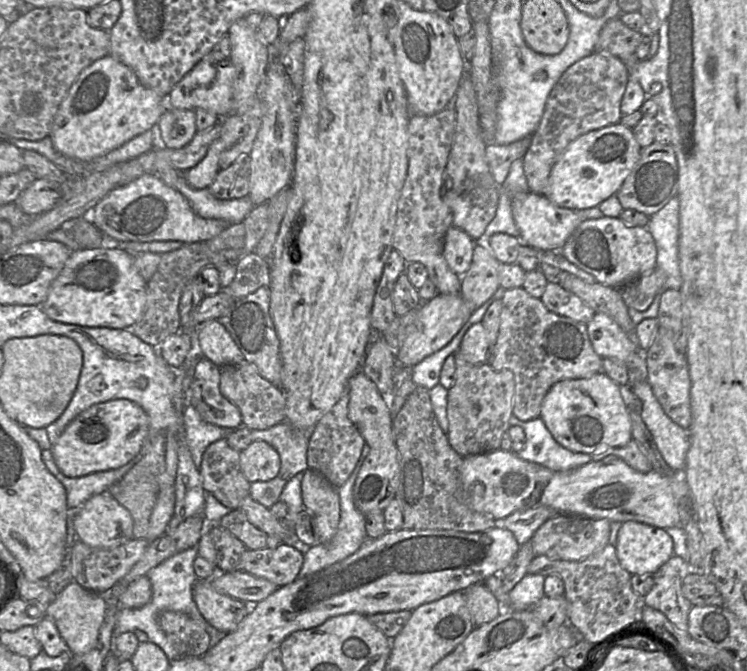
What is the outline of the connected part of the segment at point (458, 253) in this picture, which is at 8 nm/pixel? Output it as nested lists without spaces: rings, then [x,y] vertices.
[[[451,226],[444,238],[443,255],[449,268],[458,276],[470,268],[475,242],[465,231]]]

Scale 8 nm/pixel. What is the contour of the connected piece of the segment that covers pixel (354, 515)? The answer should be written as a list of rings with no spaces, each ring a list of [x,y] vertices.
[[[365,443],[353,472],[351,473],[347,481],[340,488],[337,489],[340,504],[340,520],[337,532],[329,542],[317,543],[304,552],[303,564],[298,574],[298,578],[303,578],[311,575],[338,561],[347,558],[348,556],[356,552],[362,546],[366,539],[369,539],[365,531],[364,515],[356,508],[353,500],[353,487],[361,466],[365,458],[369,454],[369,451],[370,447]]]

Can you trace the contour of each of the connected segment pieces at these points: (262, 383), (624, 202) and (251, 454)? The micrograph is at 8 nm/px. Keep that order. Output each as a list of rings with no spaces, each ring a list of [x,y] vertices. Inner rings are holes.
[[[244,361],[239,365],[220,367],[221,394],[231,401],[242,416],[242,427],[249,430],[266,430],[286,420],[284,393],[263,378],[255,365]]]
[[[654,141],[641,148],[640,157],[629,175],[625,178],[615,196],[623,209],[641,212],[648,217],[662,209],[678,192],[678,164],[670,144]]]
[[[263,440],[252,442],[239,453],[239,458],[241,470],[250,483],[272,480],[280,470],[279,454]]]

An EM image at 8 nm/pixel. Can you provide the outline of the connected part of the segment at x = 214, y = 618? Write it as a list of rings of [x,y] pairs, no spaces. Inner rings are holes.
[[[197,580],[193,587],[195,604],[205,621],[217,630],[234,632],[250,610],[250,605],[216,591],[210,580]]]

